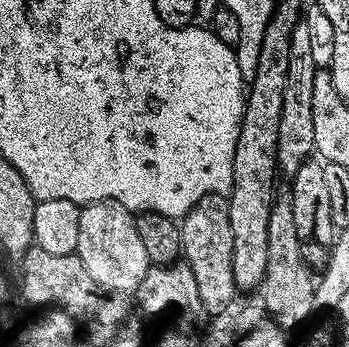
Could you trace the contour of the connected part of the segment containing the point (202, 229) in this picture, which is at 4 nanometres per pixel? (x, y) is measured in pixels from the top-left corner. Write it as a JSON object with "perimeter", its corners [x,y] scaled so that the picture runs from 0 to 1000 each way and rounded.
{"perimeter":[[[639,559],[582,565],[530,614],[513,640],[519,657],[519,729],[524,749],[559,784],[559,821],[570,830],[570,865],[582,865],[590,908],[633,905],[685,847],[673,818],[670,787],[662,784],[662,622],[656,620],[656,573]]]}

